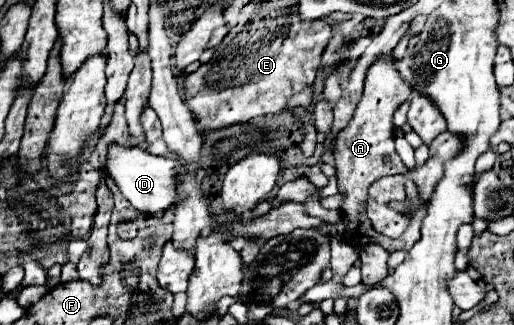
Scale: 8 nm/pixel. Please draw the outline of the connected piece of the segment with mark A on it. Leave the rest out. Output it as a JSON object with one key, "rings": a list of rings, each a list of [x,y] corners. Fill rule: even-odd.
{"rings":[[[382,56],[378,58],[366,72],[364,80],[364,94],[360,104],[356,106],[354,118],[348,122],[346,128],[342,128],[336,136],[334,142],[334,158],[336,158],[336,170],[338,170],[338,190],[346,194],[346,200],[342,204],[342,214],[346,220],[346,230],[350,240],[348,244],[362,246],[362,244],[384,244],[384,248],[392,250],[410,250],[416,240],[420,238],[420,224],[426,216],[426,202],[420,200],[418,192],[406,192],[408,194],[408,204],[412,212],[412,222],[406,228],[406,232],[398,240],[384,240],[382,234],[378,234],[370,218],[366,216],[366,196],[368,196],[368,186],[386,176],[386,174],[410,174],[410,168],[400,160],[400,156],[394,150],[394,122],[392,116],[398,110],[402,102],[406,102],[412,94],[412,86],[408,86],[400,72],[396,70],[396,60],[392,56]],[[390,156],[390,162],[384,162],[382,158]]]}

